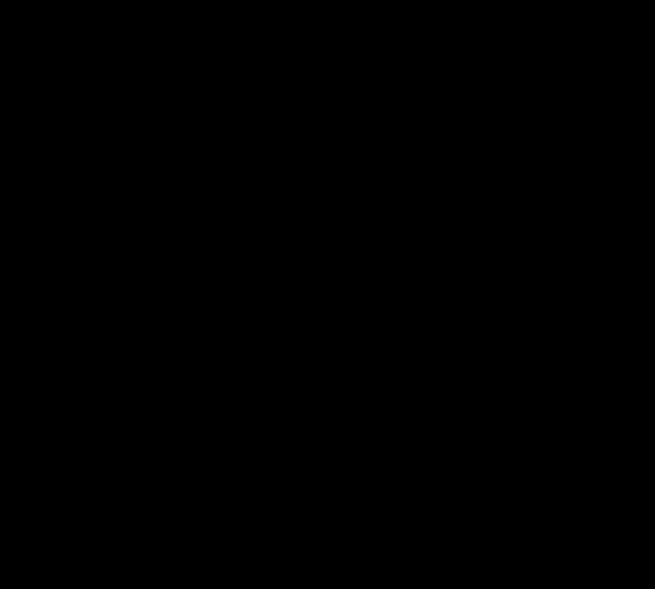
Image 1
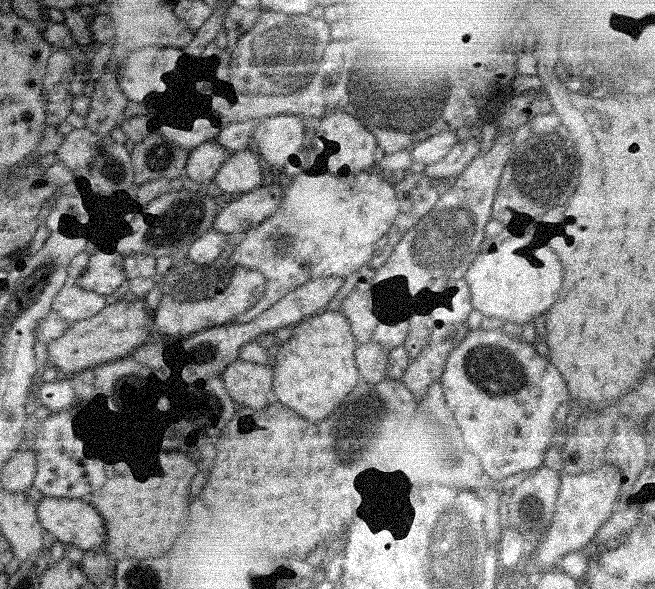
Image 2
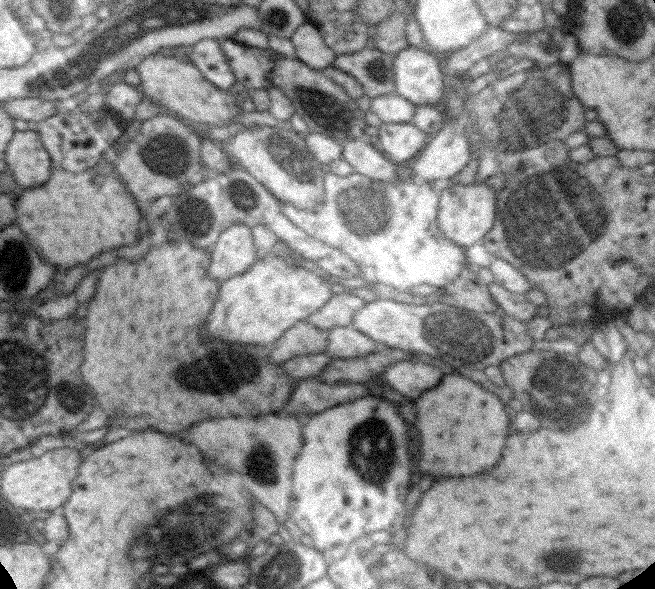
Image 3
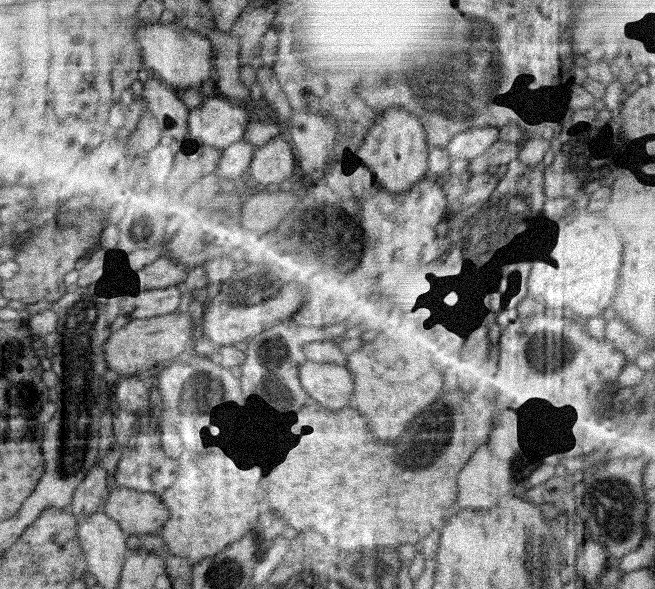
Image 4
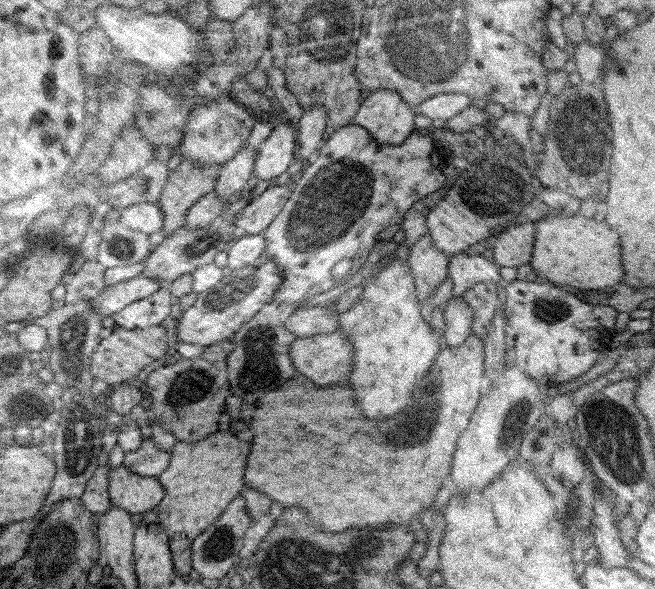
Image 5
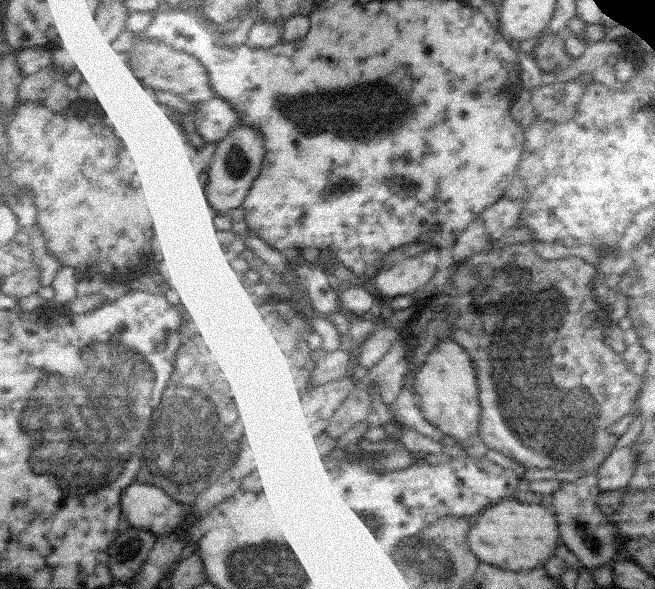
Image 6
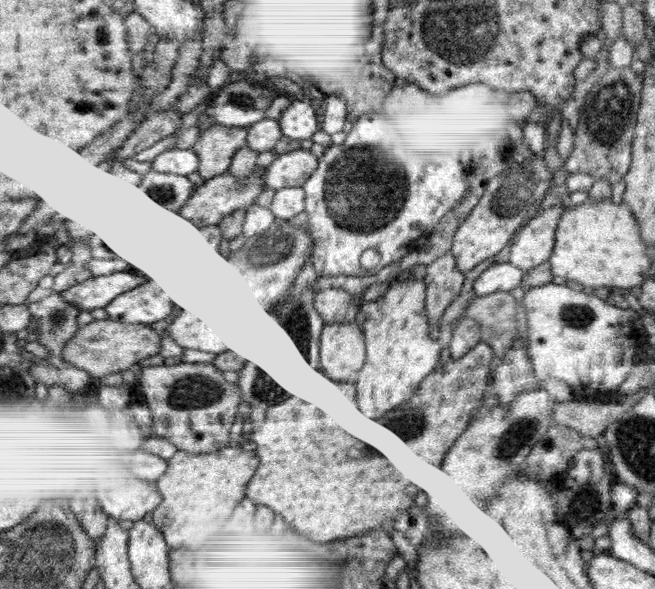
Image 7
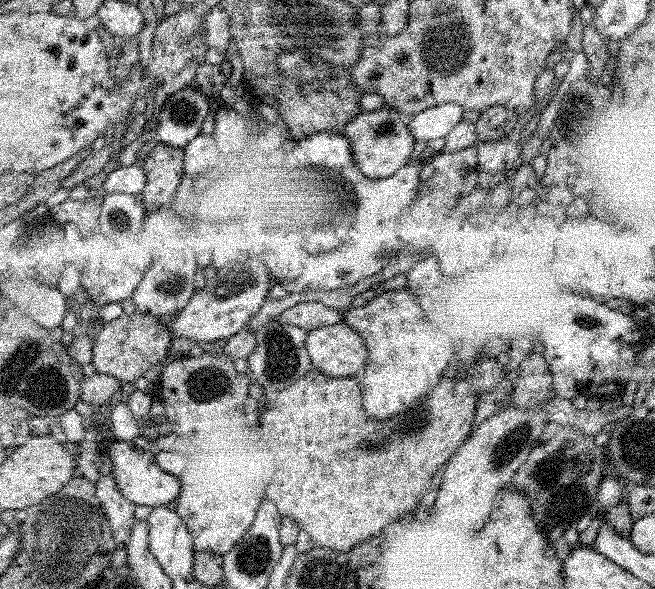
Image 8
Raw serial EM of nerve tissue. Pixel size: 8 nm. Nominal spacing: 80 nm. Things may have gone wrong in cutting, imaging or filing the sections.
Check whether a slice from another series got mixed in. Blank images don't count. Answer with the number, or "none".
6

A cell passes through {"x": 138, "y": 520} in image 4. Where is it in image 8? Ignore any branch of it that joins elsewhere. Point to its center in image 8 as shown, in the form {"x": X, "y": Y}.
{"x": 140, "y": 479}

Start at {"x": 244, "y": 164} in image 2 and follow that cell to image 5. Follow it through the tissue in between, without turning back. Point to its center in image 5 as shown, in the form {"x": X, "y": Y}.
{"x": 275, "y": 156}

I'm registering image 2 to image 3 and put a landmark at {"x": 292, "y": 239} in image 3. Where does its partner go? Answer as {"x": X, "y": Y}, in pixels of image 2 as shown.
{"x": 269, "y": 325}

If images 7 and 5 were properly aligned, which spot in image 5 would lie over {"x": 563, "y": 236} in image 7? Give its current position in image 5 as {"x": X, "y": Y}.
{"x": 545, "y": 246}

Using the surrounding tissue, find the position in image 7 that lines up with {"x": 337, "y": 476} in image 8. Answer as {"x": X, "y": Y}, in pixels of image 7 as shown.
{"x": 316, "y": 480}

